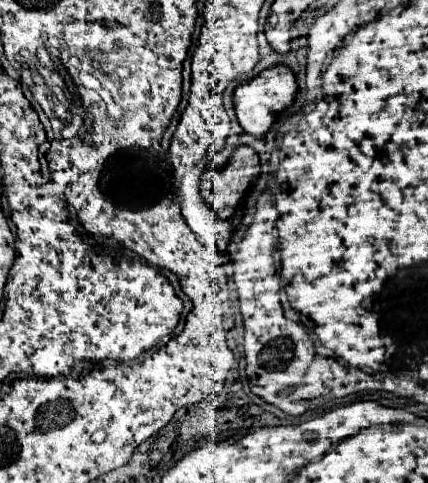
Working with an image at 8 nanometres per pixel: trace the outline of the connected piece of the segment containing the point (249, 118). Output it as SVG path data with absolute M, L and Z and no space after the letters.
M285 64L271 66L271 68L263 70L261 74L257 74L255 78L251 78L249 82L239 84L233 92L233 106L235 106L235 114L239 118L241 128L251 136L263 136L273 126L273 122L277 118L277 112L281 112L289 104L293 104L295 92L297 92L295 74Z

